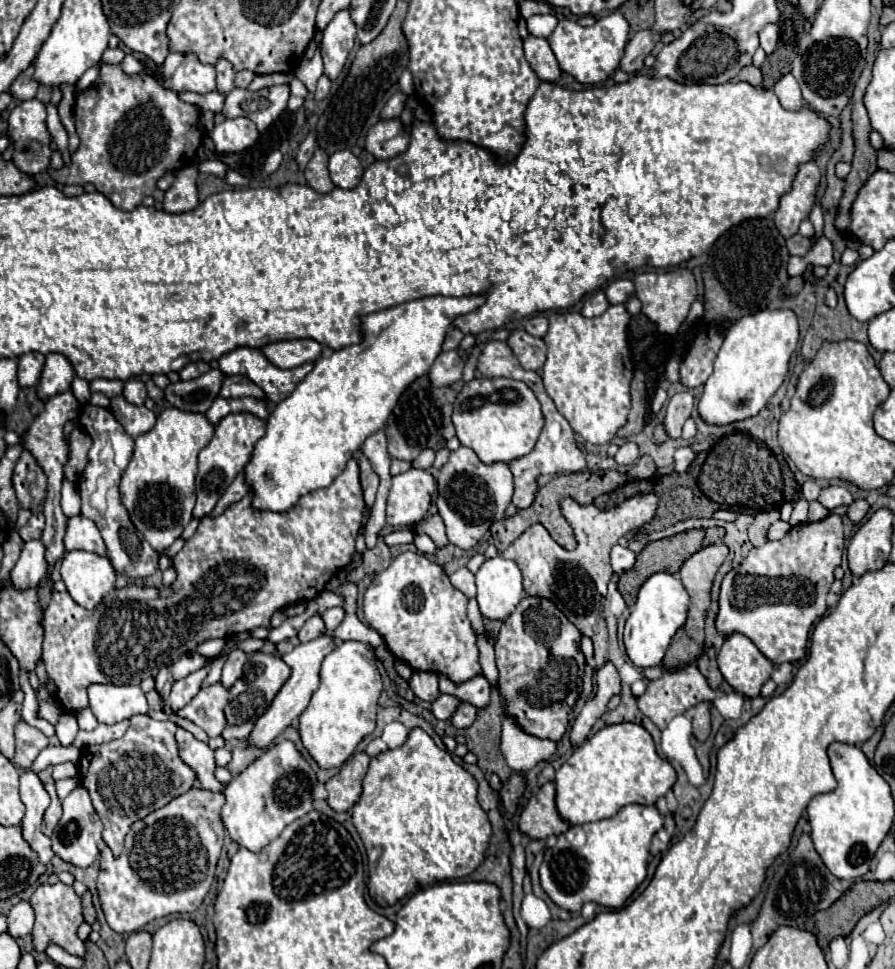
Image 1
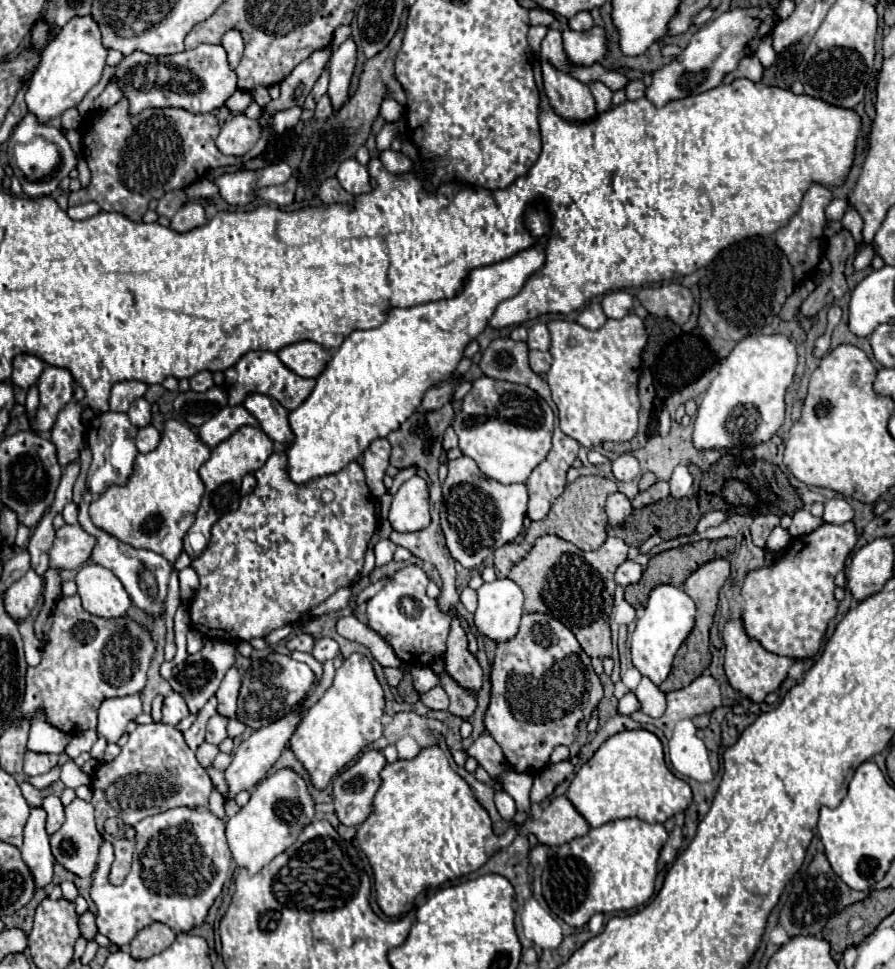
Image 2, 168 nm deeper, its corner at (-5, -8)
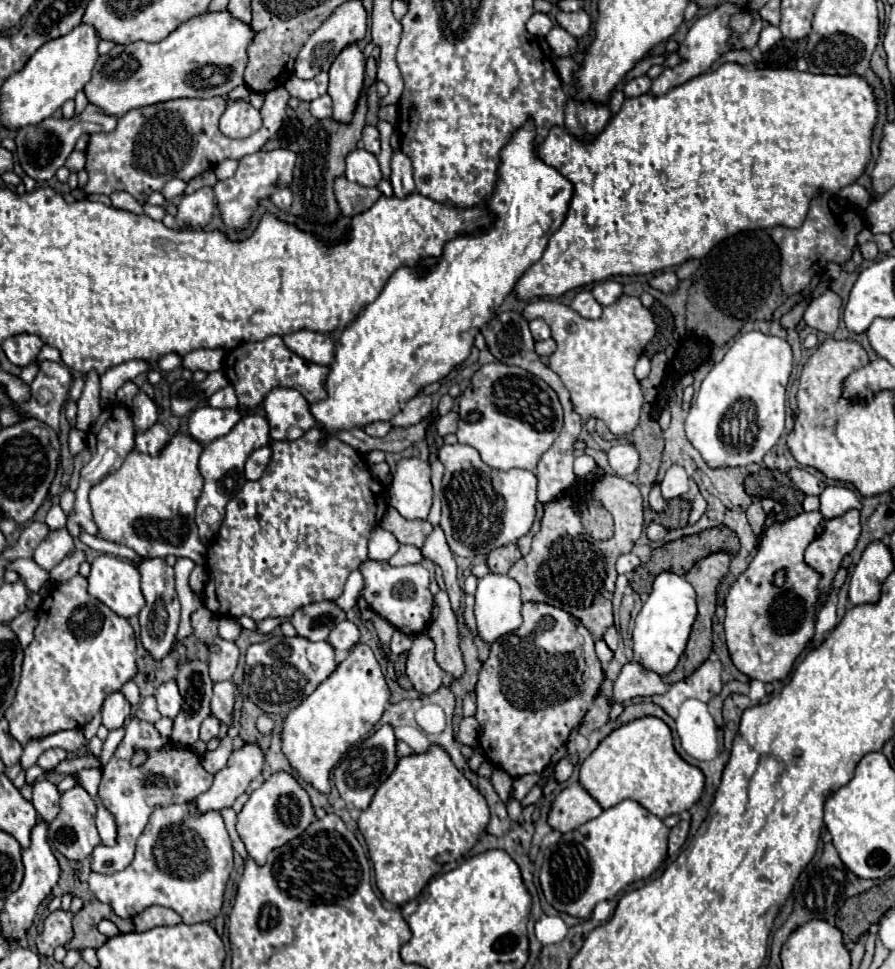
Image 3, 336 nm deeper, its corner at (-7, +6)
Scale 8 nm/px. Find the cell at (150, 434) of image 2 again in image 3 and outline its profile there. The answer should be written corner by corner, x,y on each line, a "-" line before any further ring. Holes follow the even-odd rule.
157,422
157,424
155,424
153,428
149,428
147,432
137,434
137,438
135,438
135,442
137,442
135,450
137,450
137,452
151,454
151,456
159,456
161,450
169,444
169,440
171,440
171,434
167,432
167,428
165,428
163,424

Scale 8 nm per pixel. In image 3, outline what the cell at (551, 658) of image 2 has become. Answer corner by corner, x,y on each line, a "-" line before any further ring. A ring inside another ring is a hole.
525,602
521,614
523,624
511,634
505,634
491,644
491,654
483,662
479,682
475,686
475,720
481,728
479,746
495,766
505,770
513,778
525,774
539,774
549,764
551,756
567,740
569,732
581,722
581,718
589,710
589,698
597,696
599,686
605,678
595,650
589,648
589,658
583,652
583,640
579,640
579,634
583,636
585,626
579,618
543,602

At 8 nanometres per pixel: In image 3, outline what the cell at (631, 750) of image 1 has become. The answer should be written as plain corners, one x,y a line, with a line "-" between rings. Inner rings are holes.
645,716
613,730
581,764
579,782
601,808
611,808
629,798
663,820
689,810
701,798
705,774
675,752
671,730
663,720

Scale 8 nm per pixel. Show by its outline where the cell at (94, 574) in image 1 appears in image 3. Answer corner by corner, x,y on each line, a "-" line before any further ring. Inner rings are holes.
103,554
91,562
91,574
89,574
89,594
97,600
101,600
105,606
109,606
117,616
131,618
137,616
145,604
143,592
139,586
139,570
129,562
121,560
111,554

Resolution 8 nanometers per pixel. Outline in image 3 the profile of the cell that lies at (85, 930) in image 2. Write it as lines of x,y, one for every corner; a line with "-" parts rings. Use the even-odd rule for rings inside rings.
91,900
89,904
83,906
83,910
79,910
73,916
73,938
65,944
67,950
81,950
81,948
99,948
107,942
107,936
103,936
97,930
99,920
111,920
117,924
117,928
121,932
133,932
133,922
131,920
121,920
115,916
115,912
111,912
111,908
99,900

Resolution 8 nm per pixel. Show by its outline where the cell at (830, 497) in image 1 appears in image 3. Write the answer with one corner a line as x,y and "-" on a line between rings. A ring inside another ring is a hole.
827,486
821,496
821,508
819,512
823,514
825,520
831,520
831,518
839,518
843,516
847,510
855,508
855,510
861,510
861,502
857,498
857,494
853,490
849,490
847,486

